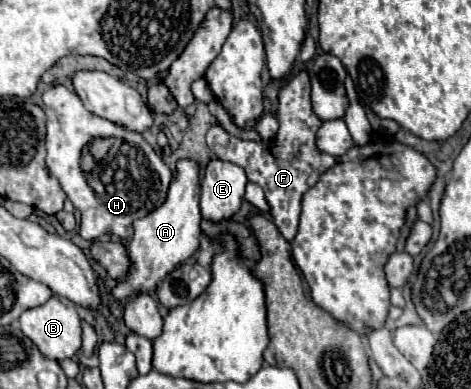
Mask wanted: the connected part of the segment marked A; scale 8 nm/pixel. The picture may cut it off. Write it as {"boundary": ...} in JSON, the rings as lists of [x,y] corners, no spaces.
{"boundary":[[[179,160],[177,162],[177,178],[169,186],[167,200],[161,208],[153,210],[153,214],[147,214],[145,218],[133,222],[133,238],[127,244],[127,256],[129,256],[129,272],[123,280],[117,282],[117,286],[111,290],[113,298],[117,302],[129,300],[137,294],[151,294],[157,290],[159,282],[175,270],[179,264],[189,260],[197,248],[201,238],[201,214],[199,214],[199,168],[193,160]]]}

